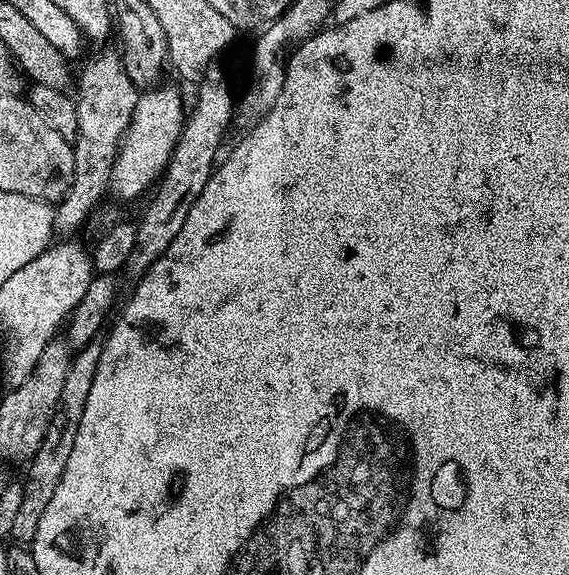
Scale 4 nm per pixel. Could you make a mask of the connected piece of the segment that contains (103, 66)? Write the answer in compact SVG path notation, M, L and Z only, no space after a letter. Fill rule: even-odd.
M122 59L95 60L83 73L78 73L77 88L77 134L73 141L73 182L62 200L54 205L55 231L75 232L86 220L95 203L108 191L111 182L111 167L123 136L127 133L134 108L141 95L125 74Z

